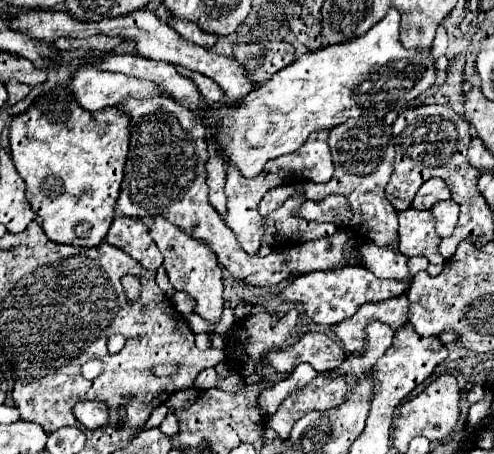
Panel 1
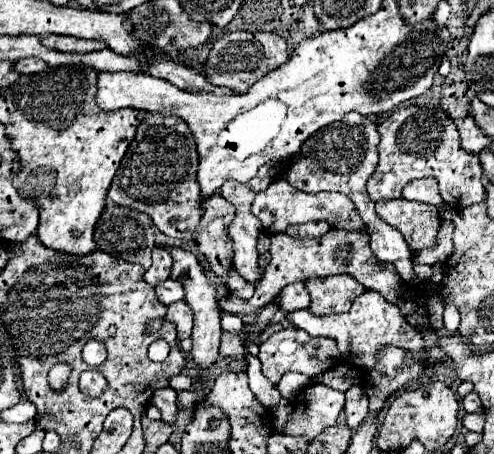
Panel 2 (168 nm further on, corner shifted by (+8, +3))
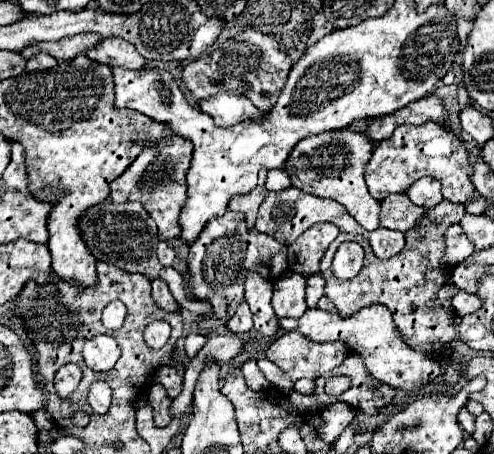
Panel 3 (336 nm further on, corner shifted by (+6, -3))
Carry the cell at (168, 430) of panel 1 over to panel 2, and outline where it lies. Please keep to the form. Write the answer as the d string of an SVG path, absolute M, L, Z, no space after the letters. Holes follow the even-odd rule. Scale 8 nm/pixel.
M166 387L156 391L156 395L152 397L152 405L156 405L162 413L162 421L168 425L174 425L176 415L178 415L178 407L176 407L176 391Z

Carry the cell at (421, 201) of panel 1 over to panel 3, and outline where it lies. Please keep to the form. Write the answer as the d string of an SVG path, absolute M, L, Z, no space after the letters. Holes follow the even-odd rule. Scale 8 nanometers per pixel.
M422 177L414 181L406 191L406 195L414 205L420 205L424 209L432 209L444 199L440 193L440 183L434 177Z

